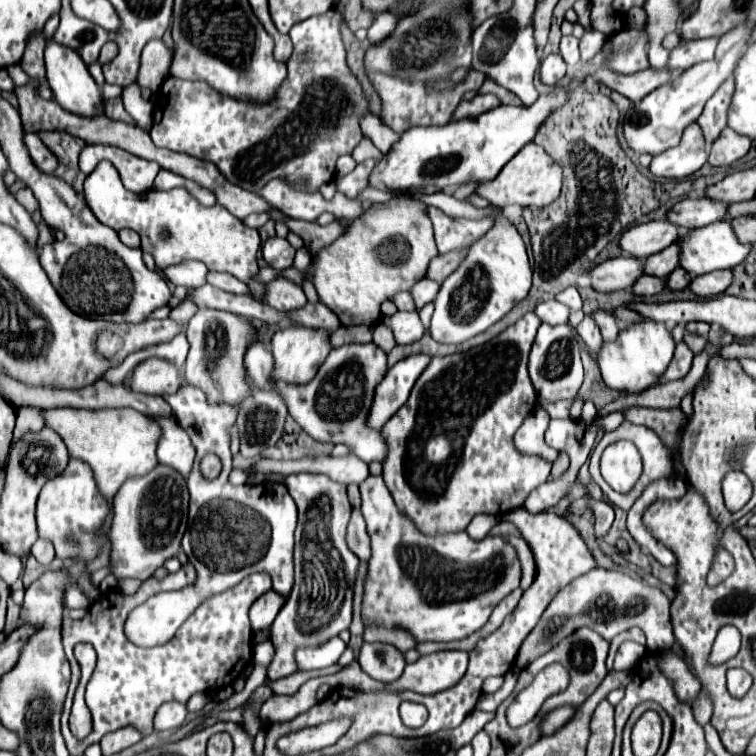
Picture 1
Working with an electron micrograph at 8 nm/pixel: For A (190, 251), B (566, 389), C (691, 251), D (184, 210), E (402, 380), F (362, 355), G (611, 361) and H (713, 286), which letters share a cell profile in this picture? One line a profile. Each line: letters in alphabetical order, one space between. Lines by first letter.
A D
B
C
E
F
G
H

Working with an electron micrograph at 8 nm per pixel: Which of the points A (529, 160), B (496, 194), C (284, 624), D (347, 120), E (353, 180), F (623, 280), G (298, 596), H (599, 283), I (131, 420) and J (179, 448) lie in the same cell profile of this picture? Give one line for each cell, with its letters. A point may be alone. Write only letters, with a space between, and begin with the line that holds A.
A B
C G
D
E
F H
I
J

